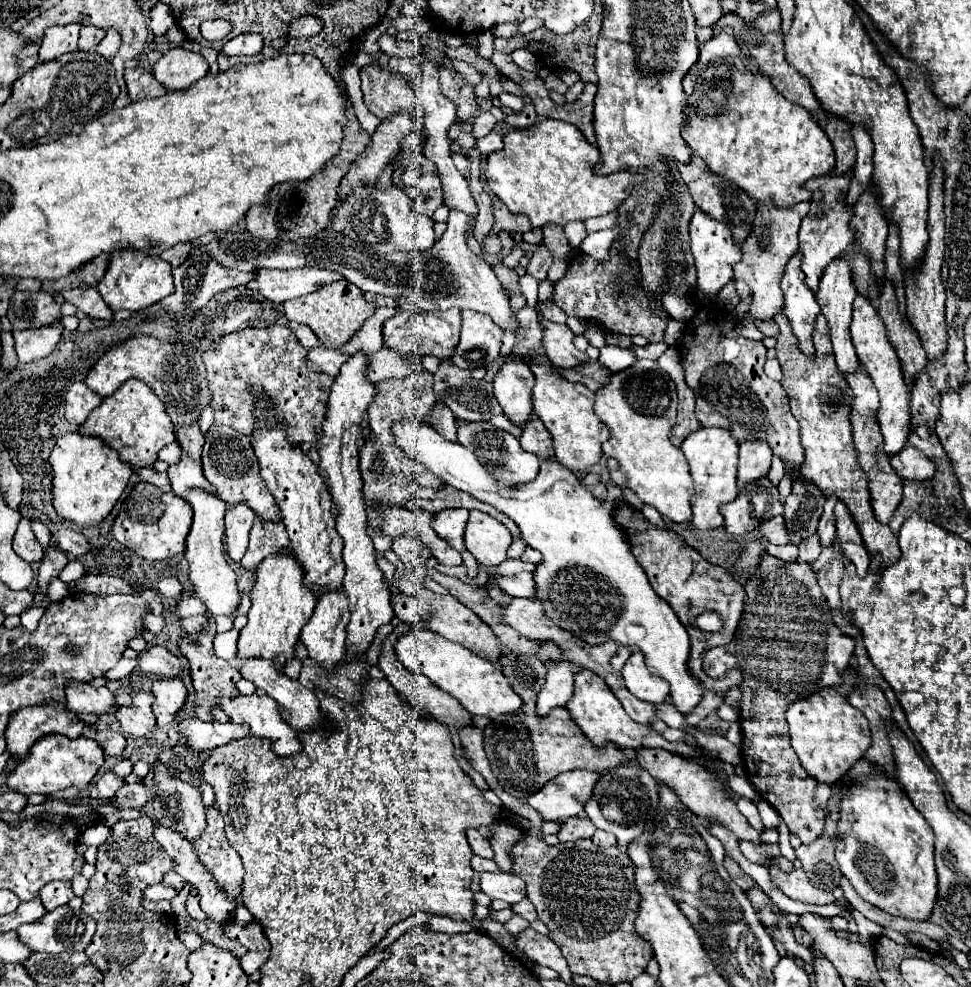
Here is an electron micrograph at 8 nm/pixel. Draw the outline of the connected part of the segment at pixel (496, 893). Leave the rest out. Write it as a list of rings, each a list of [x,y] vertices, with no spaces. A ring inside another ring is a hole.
[[[484,872],[480,876],[480,890],[488,894],[492,900],[504,900],[508,904],[516,904],[526,896],[526,884],[516,874],[506,872]]]

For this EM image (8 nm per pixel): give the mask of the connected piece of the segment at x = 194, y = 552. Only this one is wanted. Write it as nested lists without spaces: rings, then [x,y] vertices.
[[[190,490],[186,496],[186,502],[194,510],[194,522],[186,538],[186,552],[184,556],[190,562],[190,584],[194,586],[196,598],[200,598],[210,614],[232,614],[240,602],[238,588],[236,588],[236,574],[228,564],[228,558],[224,556],[224,514],[226,504],[214,496],[206,494],[204,490]]]

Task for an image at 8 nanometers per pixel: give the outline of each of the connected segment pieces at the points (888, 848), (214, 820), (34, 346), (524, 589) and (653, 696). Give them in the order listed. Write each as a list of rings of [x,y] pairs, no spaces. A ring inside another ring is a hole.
[[[862,758],[850,772],[850,776],[842,782],[832,786],[834,792],[846,790],[840,800],[840,822],[838,832],[840,838],[836,840],[836,860],[840,872],[850,880],[854,890],[860,898],[870,902],[872,906],[884,910],[892,916],[902,916],[908,920],[924,922],[930,918],[932,908],[938,896],[938,876],[934,866],[934,834],[922,814],[912,806],[910,798],[904,794],[900,784],[888,776],[882,776],[880,770],[872,770],[866,758]],[[850,780],[860,780],[854,786],[848,786]]]
[[[216,806],[206,810],[208,826],[204,834],[192,842],[196,854],[200,856],[202,864],[214,874],[216,882],[234,898],[240,896],[242,884],[242,860],[236,850],[228,844],[224,836],[224,820]]]
[[[62,322],[24,332],[12,332],[16,342],[18,362],[34,362],[52,354],[60,340],[60,334],[62,334]]]
[[[520,572],[520,574],[512,574],[512,576],[498,574],[494,580],[488,580],[488,586],[490,584],[498,586],[504,594],[514,596],[514,598],[532,598],[536,594],[530,572]]]
[[[632,652],[622,668],[622,676],[626,680],[626,688],[642,702],[662,704],[668,696],[668,682],[664,682],[664,678],[656,678],[656,674],[646,668],[644,654],[640,652]]]

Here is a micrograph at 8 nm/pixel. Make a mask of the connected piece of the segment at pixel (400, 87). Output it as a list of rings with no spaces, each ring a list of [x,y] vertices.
[[[364,66],[360,72],[366,106],[382,120],[418,106],[418,96],[408,80],[380,66]]]

